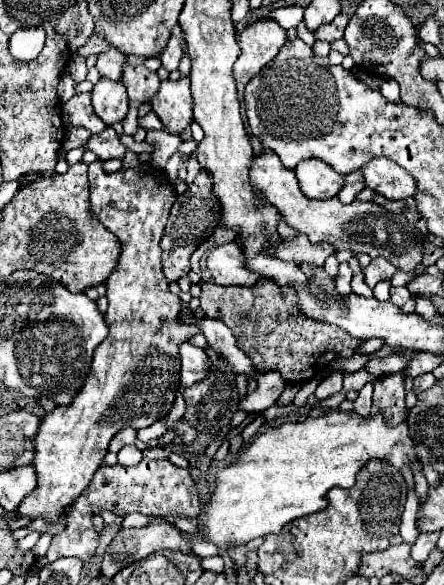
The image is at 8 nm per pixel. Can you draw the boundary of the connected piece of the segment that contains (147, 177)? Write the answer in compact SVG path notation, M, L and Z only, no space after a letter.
M95 160L93 164L89 164L89 186L91 186L91 208L95 216L109 232L113 232L119 238L119 244L121 244L119 264L115 266L115 270L105 282L107 300L109 300L105 322L109 326L109 336L95 348L91 372L81 392L71 402L71 406L63 406L63 408L55 408L53 412L47 412L39 426L39 432L35 438L35 460L33 460L33 466L37 472L37 486L17 510L19 518L29 518L31 522L35 522L37 518L43 518L45 522L59 522L61 518L67 516L73 502L89 488L95 470L105 460L111 438L119 430L127 426L145 428L145 426L151 426L155 420L161 420L167 416L175 400L175 394L181 386L177 346L185 342L189 336L199 332L195 326L177 324L181 300L179 296L171 294L169 284L161 270L159 240L163 236L169 210L177 200L177 194L173 192L173 186L165 178L165 174L151 168L137 168L137 170L127 168L127 170L117 170L109 174L103 170L103 160Z

